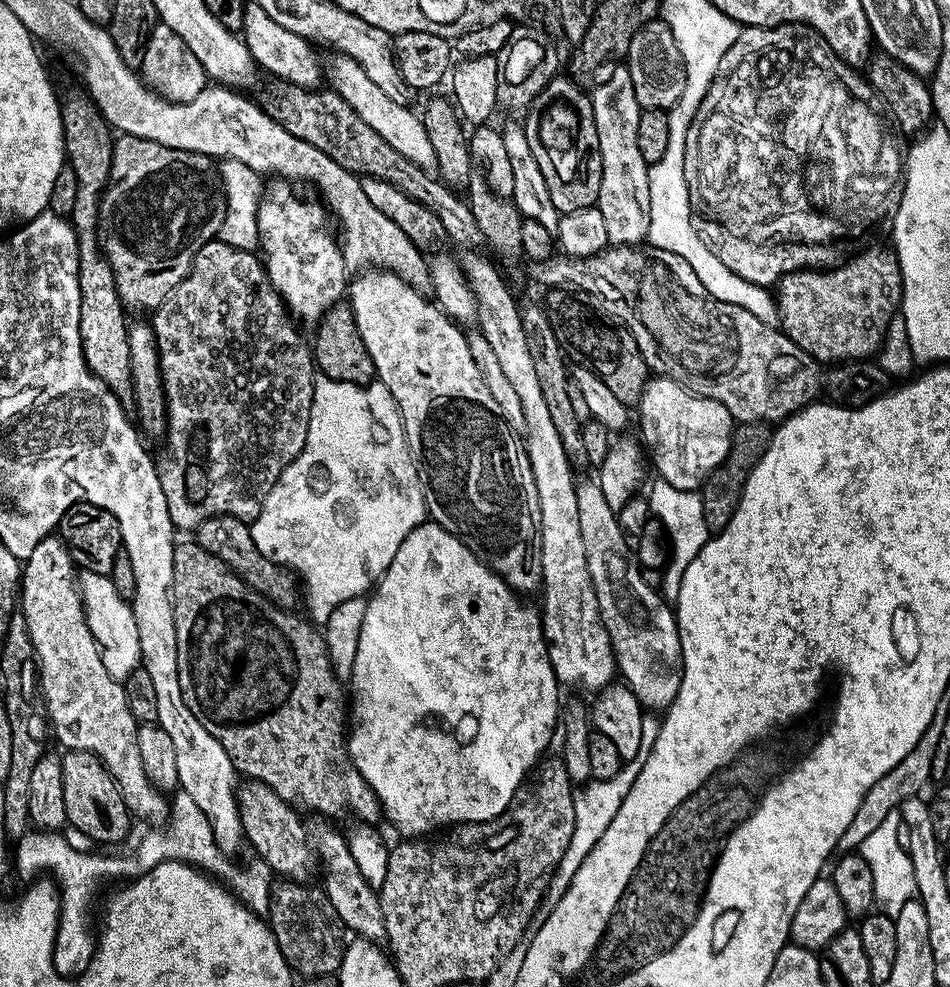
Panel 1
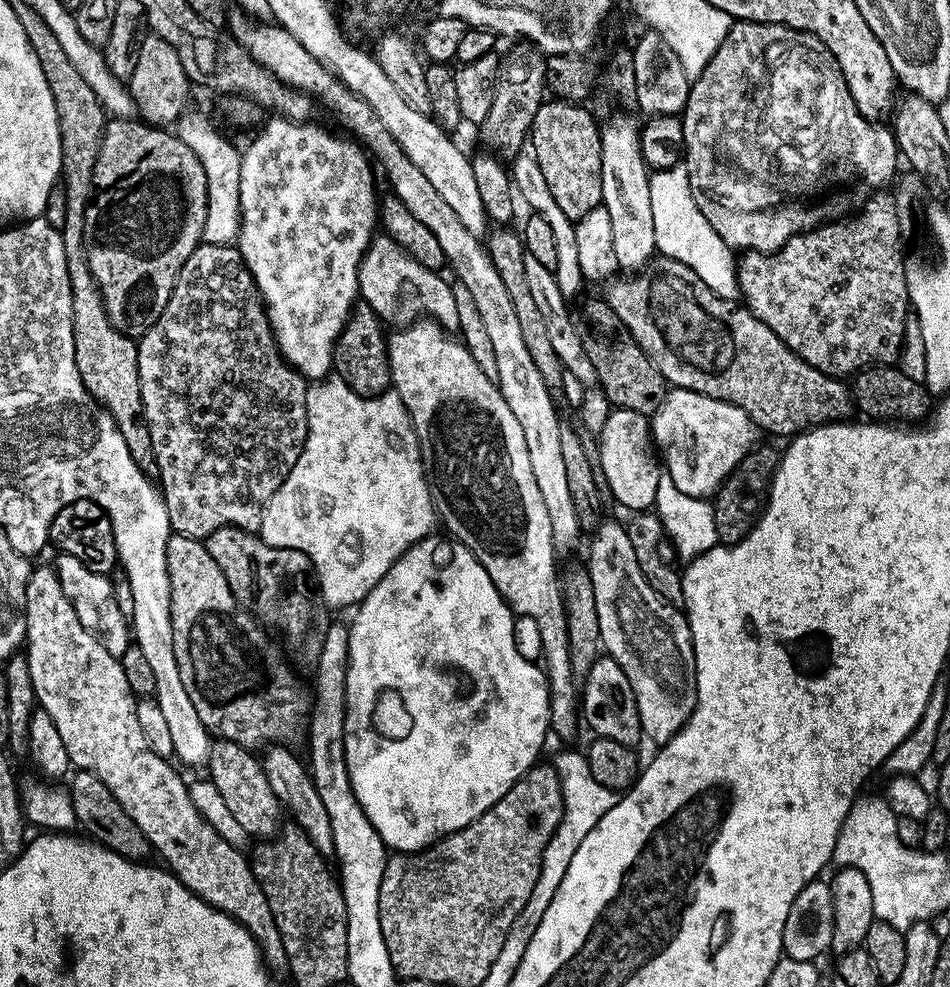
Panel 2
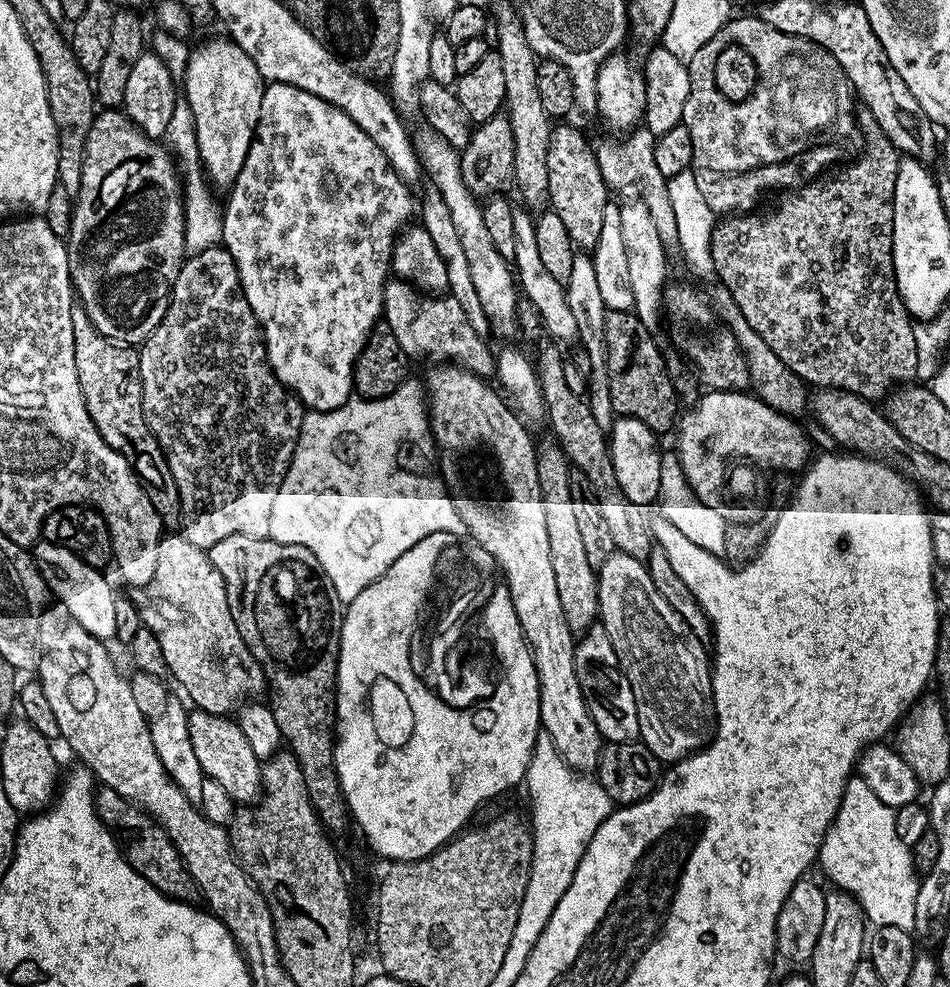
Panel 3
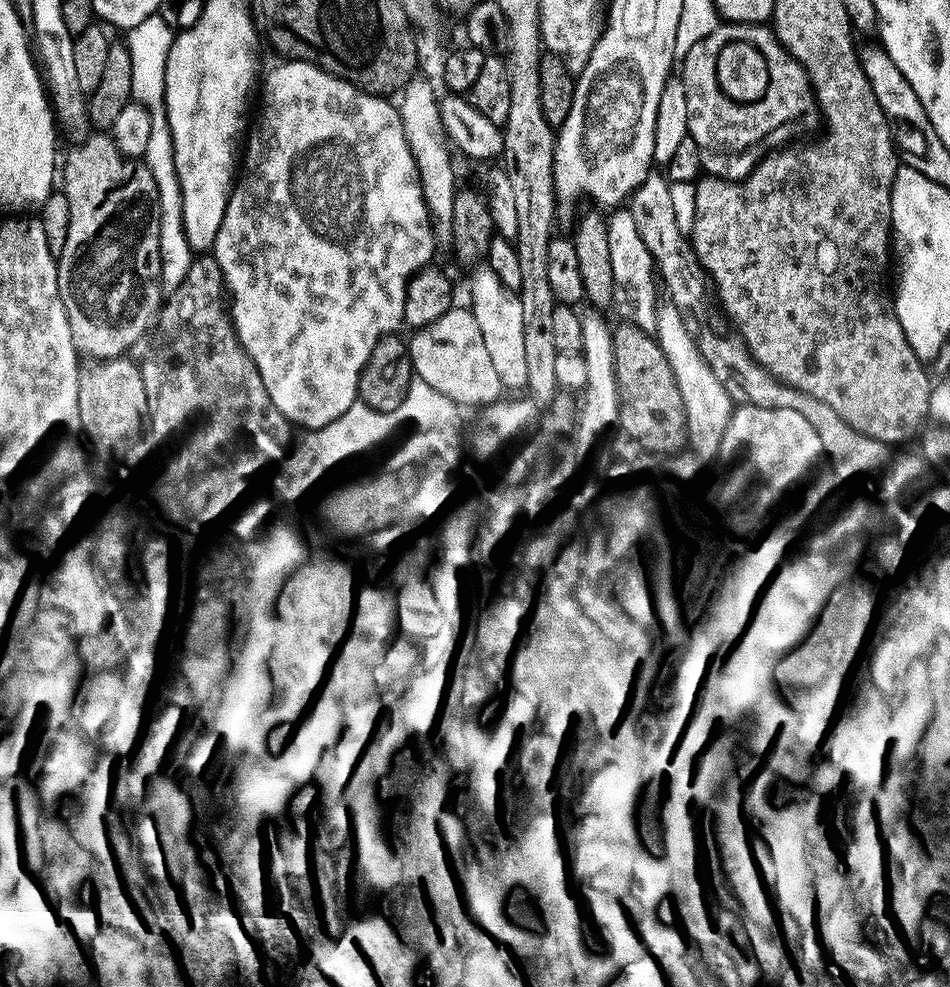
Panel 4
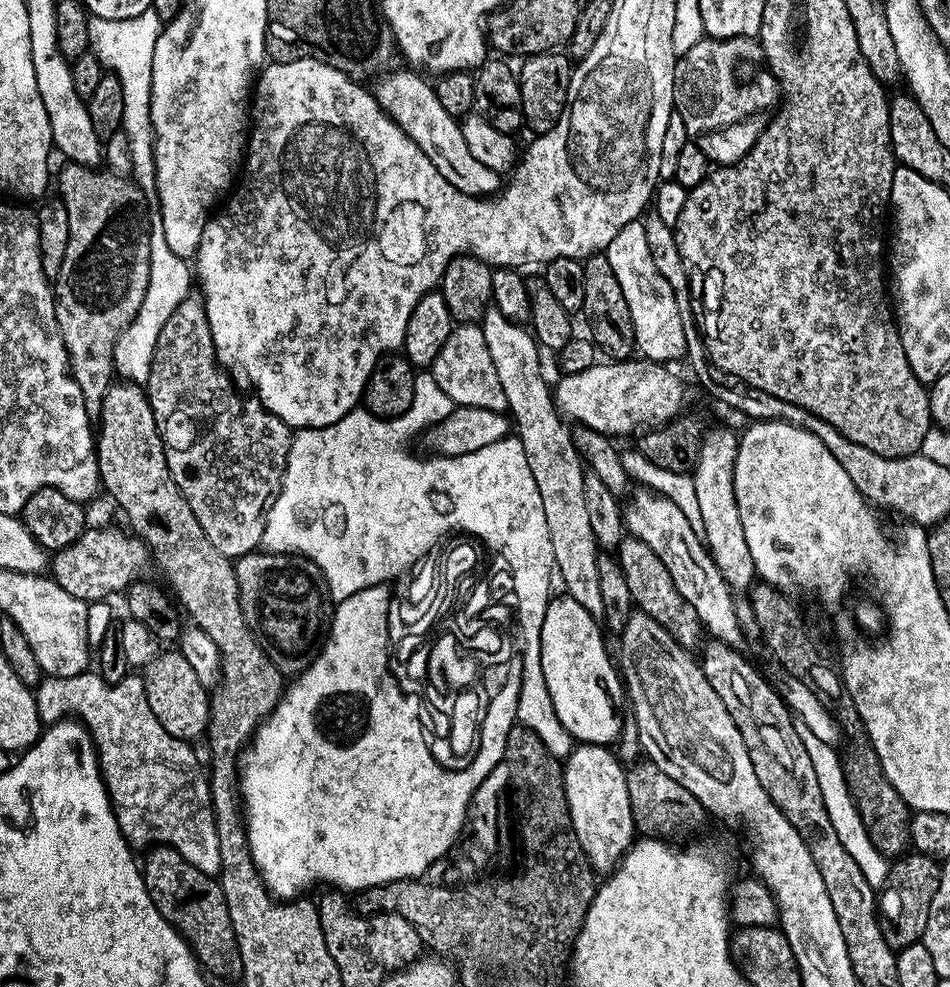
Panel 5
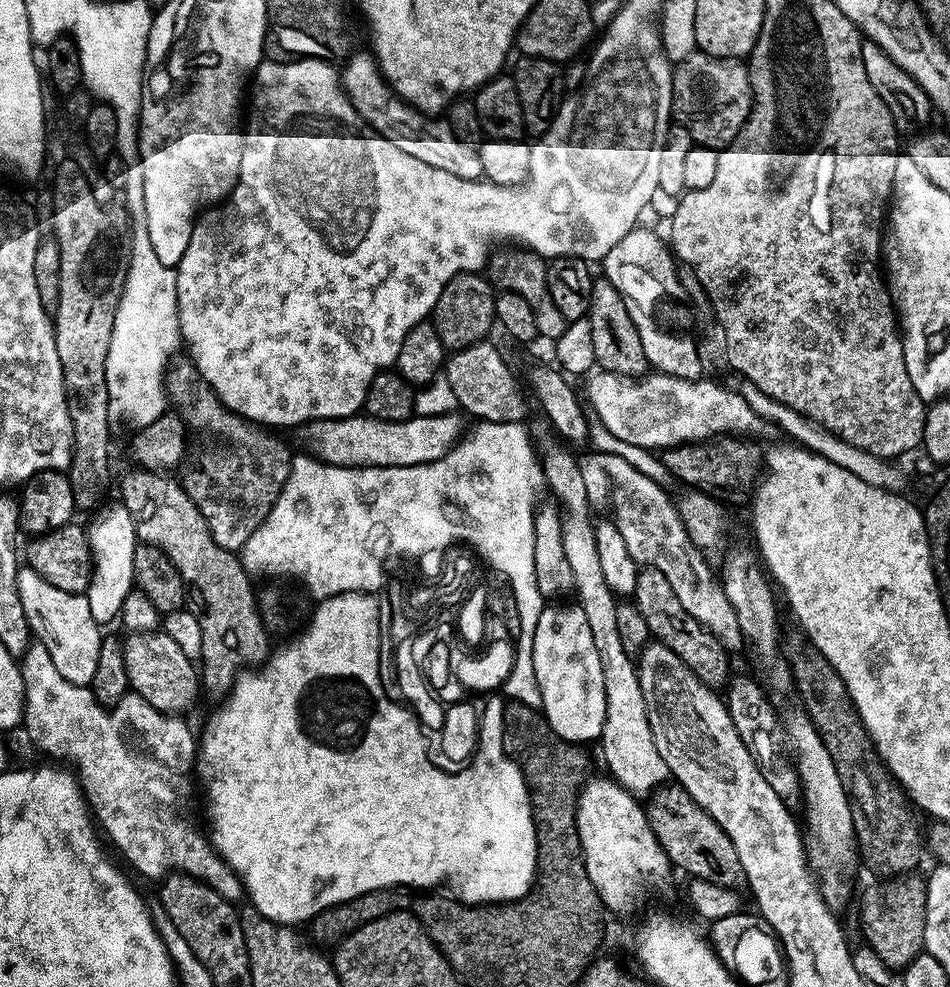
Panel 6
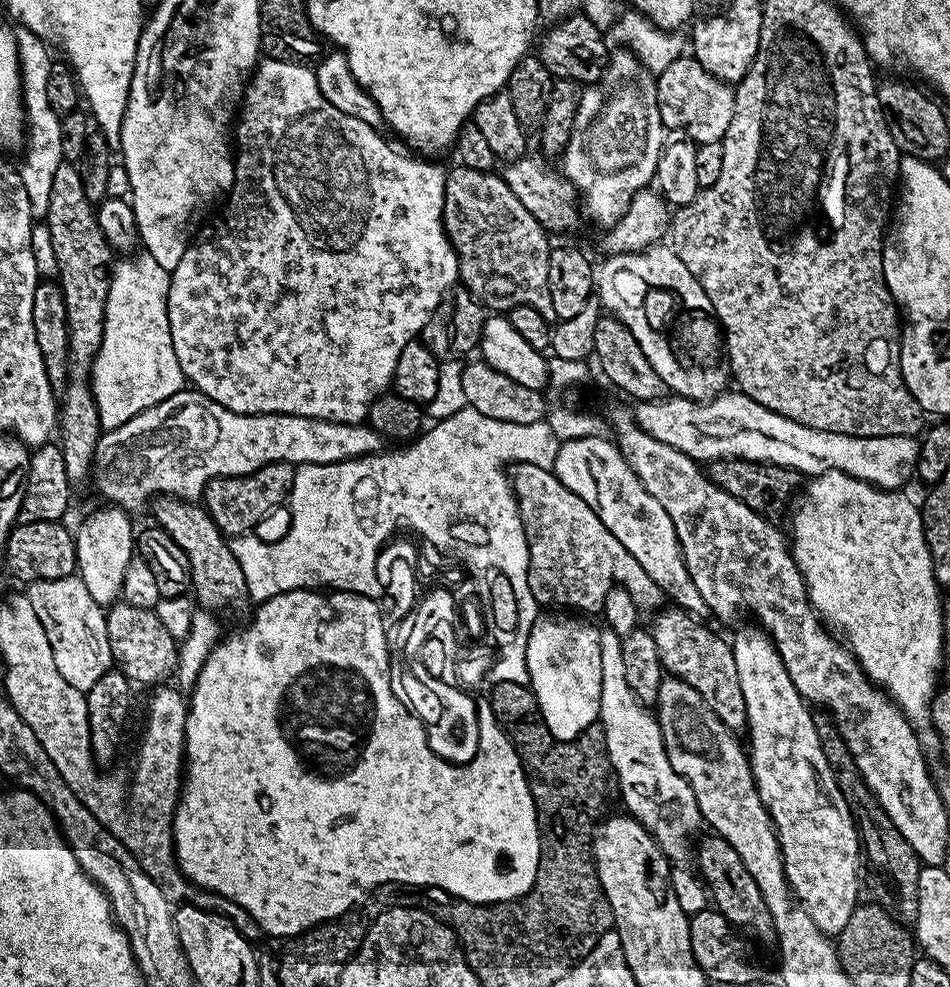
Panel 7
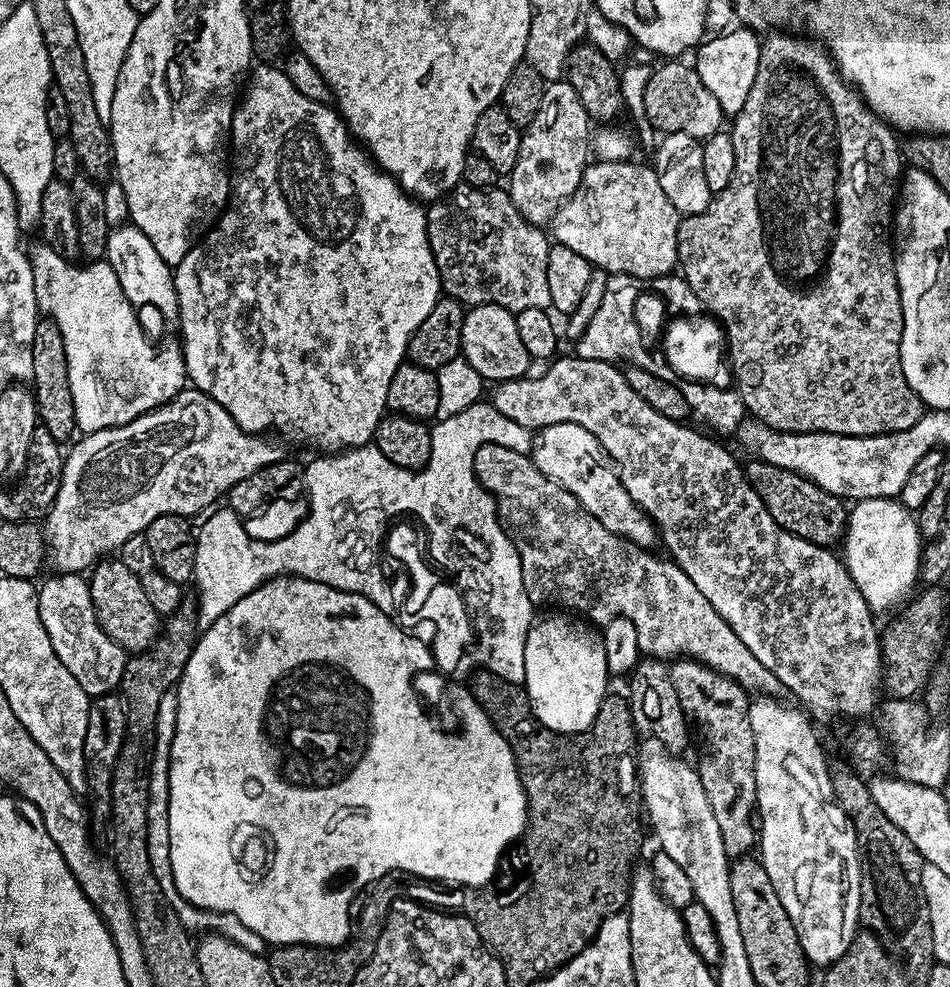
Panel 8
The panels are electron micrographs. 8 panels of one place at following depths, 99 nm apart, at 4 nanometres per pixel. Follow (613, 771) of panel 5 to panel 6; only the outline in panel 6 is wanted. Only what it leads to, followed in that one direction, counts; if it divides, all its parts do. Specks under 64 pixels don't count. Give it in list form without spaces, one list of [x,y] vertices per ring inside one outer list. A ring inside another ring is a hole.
[[[607,775],[589,779],[581,788],[576,799],[576,829],[594,890],[598,890],[605,906],[617,908],[622,914],[647,888],[666,887],[674,873],[674,865],[654,838],[645,805]]]

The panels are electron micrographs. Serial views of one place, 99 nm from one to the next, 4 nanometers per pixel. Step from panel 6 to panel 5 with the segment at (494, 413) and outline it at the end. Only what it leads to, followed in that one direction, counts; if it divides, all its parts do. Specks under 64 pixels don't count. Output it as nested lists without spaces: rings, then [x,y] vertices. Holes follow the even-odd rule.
[[[457,323],[450,338],[446,338],[446,346],[438,350],[438,358],[434,358],[430,371],[434,382],[442,386],[443,392],[451,398],[453,405],[462,408],[478,406],[482,410],[508,412],[506,390],[502,390],[502,382],[498,382],[490,349],[486,347],[484,329],[479,323]]]

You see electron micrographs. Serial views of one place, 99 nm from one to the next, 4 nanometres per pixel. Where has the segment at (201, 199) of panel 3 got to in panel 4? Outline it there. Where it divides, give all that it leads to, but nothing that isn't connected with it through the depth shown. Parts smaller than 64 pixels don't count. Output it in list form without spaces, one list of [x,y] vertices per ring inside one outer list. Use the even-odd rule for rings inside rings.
[[[164,111],[155,113],[152,126],[152,137],[146,145],[142,157],[143,163],[148,165],[150,174],[154,174],[154,182],[158,186],[158,219],[160,222],[158,244],[162,254],[162,270],[160,278],[165,289],[177,288],[186,278],[186,270],[190,270],[194,253],[191,246],[186,242],[184,223],[182,222],[182,198],[180,197],[180,183],[176,177],[174,166],[174,154],[172,153],[172,139],[168,129],[168,119]]]

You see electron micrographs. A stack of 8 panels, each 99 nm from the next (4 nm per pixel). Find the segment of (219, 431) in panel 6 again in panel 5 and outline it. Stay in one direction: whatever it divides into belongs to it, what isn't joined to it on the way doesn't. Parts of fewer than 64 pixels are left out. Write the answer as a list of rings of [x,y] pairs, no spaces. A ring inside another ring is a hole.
[[[190,294],[180,303],[178,310],[170,314],[166,326],[162,326],[162,334],[158,334],[146,395],[164,444],[168,469],[178,490],[186,498],[190,510],[194,510],[194,518],[198,518],[198,526],[202,526],[206,538],[210,538],[214,550],[233,562],[260,548],[268,512],[284,481],[294,435],[293,429],[273,412],[267,412],[255,395],[243,396],[236,392],[235,387],[232,377],[216,361],[214,338],[210,334],[210,322],[204,313],[201,297]],[[184,440],[196,441],[184,448]]]

